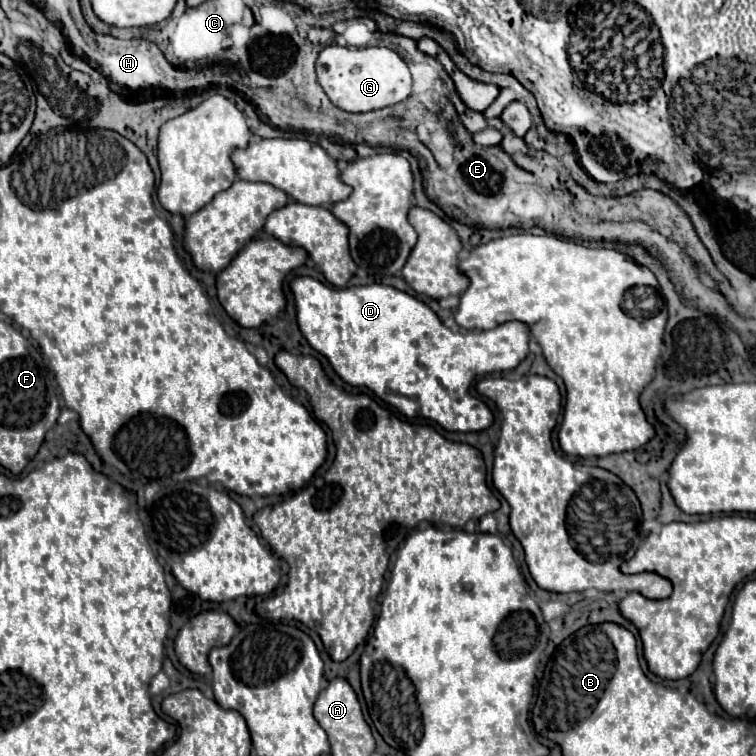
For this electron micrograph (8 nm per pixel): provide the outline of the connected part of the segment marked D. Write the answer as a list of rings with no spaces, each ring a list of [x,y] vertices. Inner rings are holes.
[[[298,277],[296,281],[292,281],[290,285],[292,293],[294,293],[294,301],[296,301],[296,313],[298,313],[298,325],[300,325],[300,331],[302,335],[308,339],[308,343],[318,351],[322,353],[330,365],[334,367],[334,371],[350,385],[354,387],[368,387],[372,393],[376,393],[382,401],[386,401],[388,405],[396,407],[402,415],[406,417],[422,417],[422,419],[430,419],[434,423],[438,423],[440,427],[448,429],[448,431],[482,431],[482,429],[488,429],[492,423],[494,423],[494,415],[492,411],[488,409],[488,405],[474,397],[468,389],[472,387],[474,379],[476,379],[476,373],[500,373],[500,371],[508,371],[508,369],[514,369],[518,367],[518,363],[528,355],[528,341],[530,341],[530,327],[526,323],[518,323],[518,321],[508,321],[504,325],[498,325],[496,329],[490,329],[490,331],[464,331],[464,333],[454,333],[452,329],[448,329],[440,317],[430,309],[426,307],[422,301],[418,301],[416,297],[404,293],[404,291],[398,291],[390,285],[364,285],[364,287],[344,287],[344,289],[338,289],[338,287],[330,287],[330,285],[324,285],[322,281],[314,279],[314,277]]]

